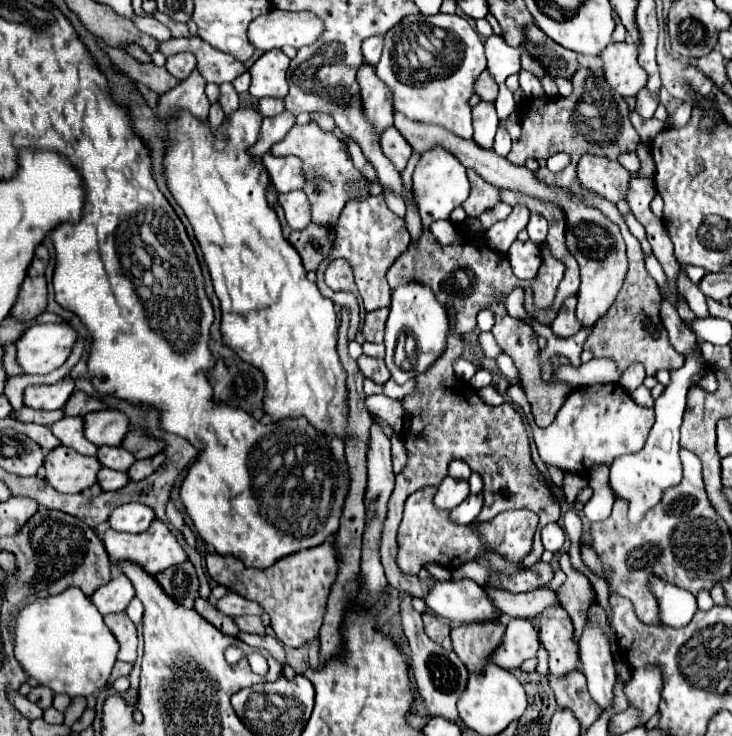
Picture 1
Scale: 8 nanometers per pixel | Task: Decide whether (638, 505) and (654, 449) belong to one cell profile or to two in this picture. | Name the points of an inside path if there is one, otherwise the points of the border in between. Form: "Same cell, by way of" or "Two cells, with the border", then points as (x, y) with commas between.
Same cell, by way of (644, 477)

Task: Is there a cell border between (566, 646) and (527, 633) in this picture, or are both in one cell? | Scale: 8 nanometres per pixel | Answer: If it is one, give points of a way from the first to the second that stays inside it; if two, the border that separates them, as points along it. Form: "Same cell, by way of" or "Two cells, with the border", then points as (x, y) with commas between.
Two cells, with the border (532, 620), (534, 622), (534, 625), (538, 628), (538, 637), (540, 638), (542, 647)

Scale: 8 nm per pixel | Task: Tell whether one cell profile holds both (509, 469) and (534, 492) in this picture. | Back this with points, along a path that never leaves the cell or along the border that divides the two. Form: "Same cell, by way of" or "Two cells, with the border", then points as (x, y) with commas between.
Same cell, by way of (517, 485)

